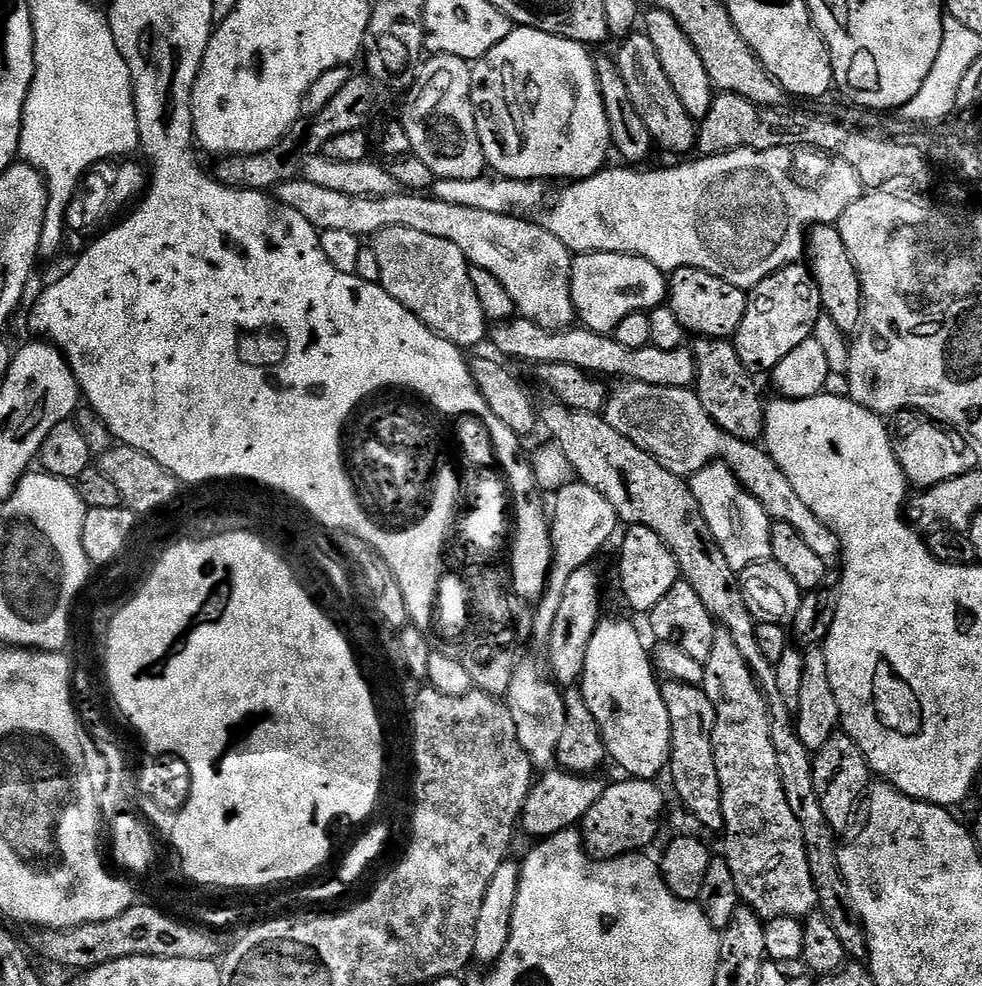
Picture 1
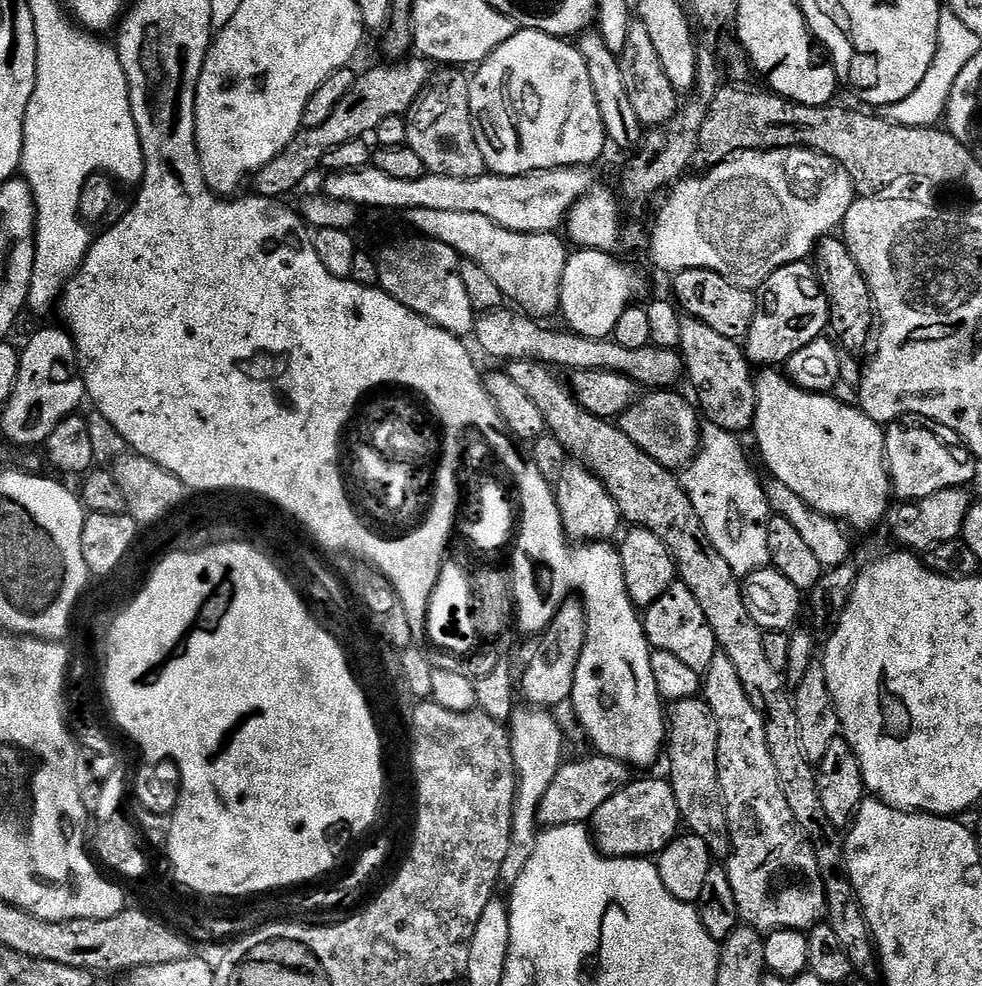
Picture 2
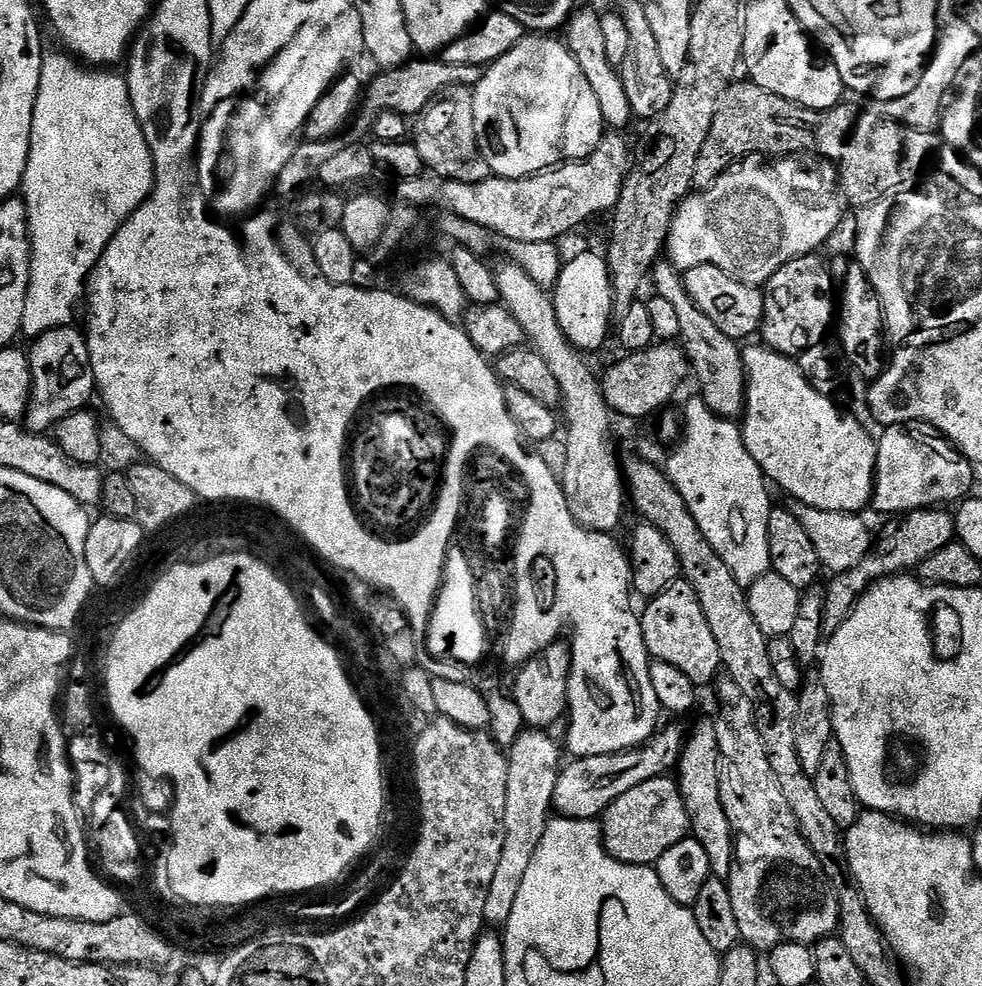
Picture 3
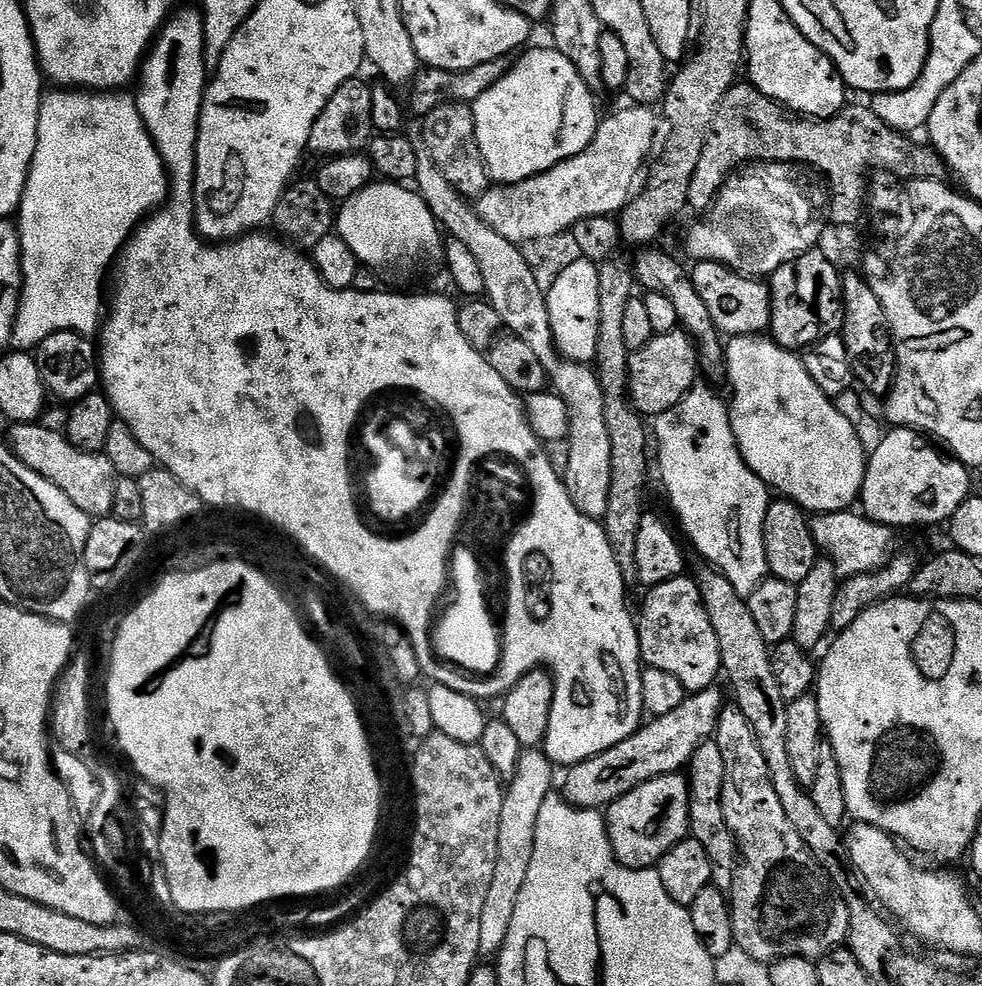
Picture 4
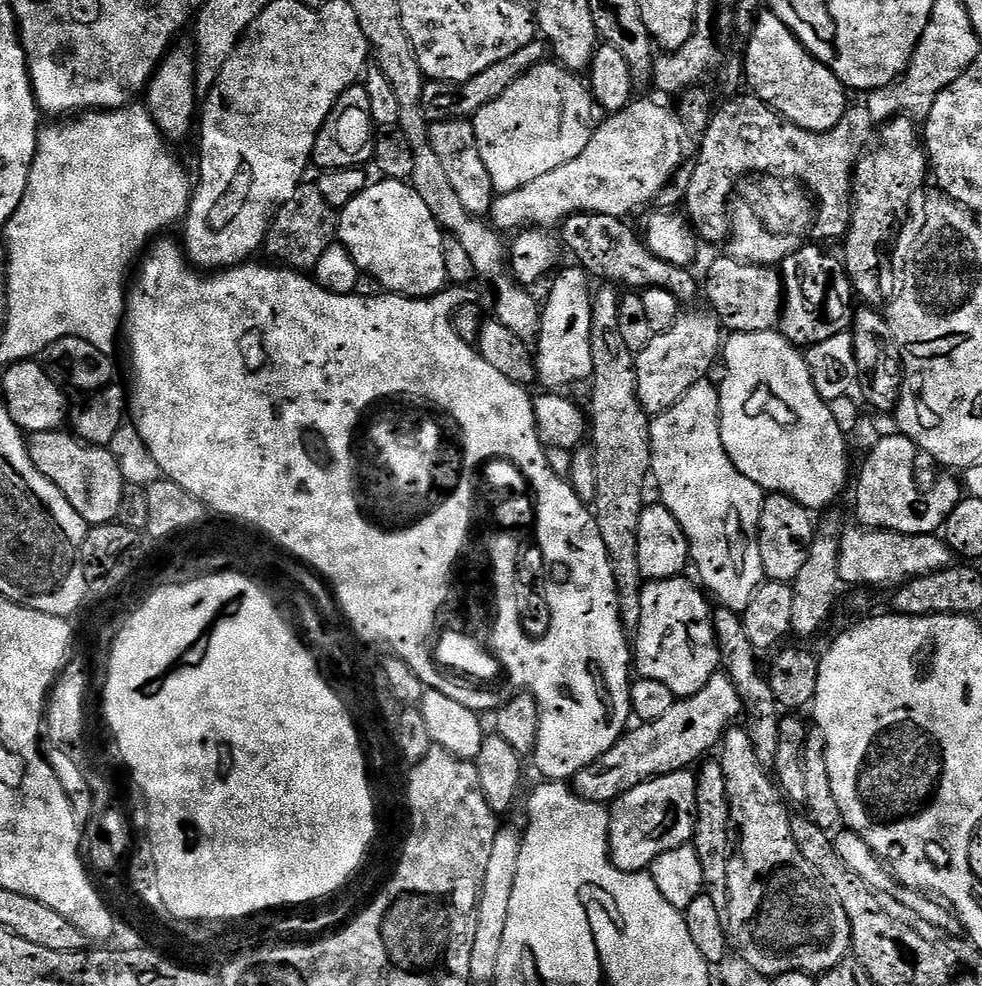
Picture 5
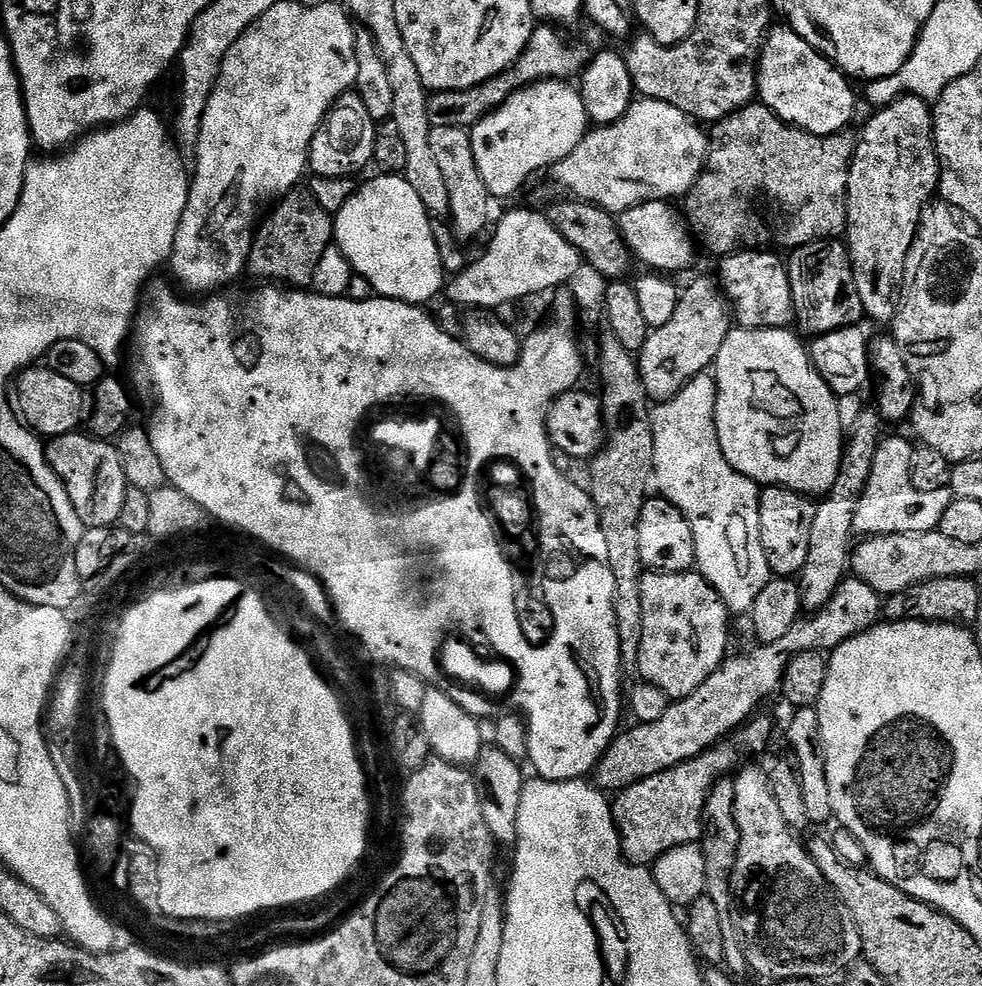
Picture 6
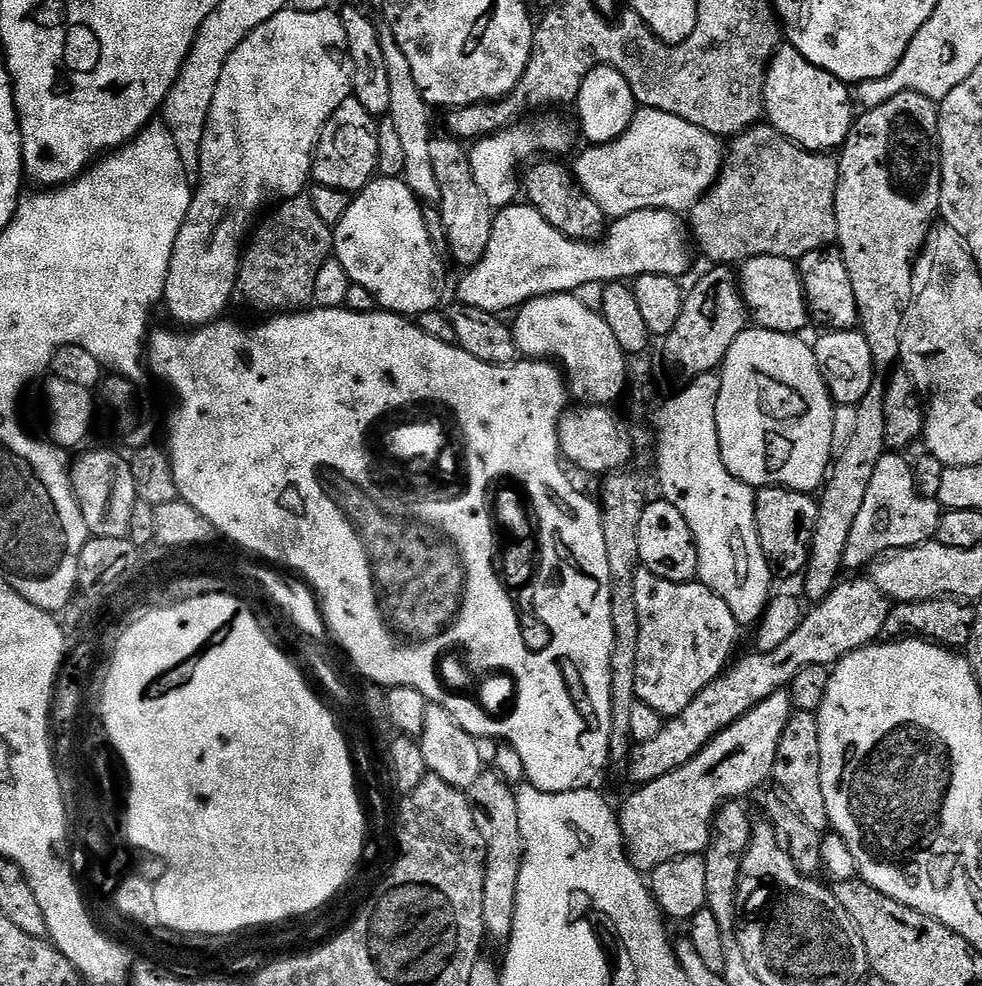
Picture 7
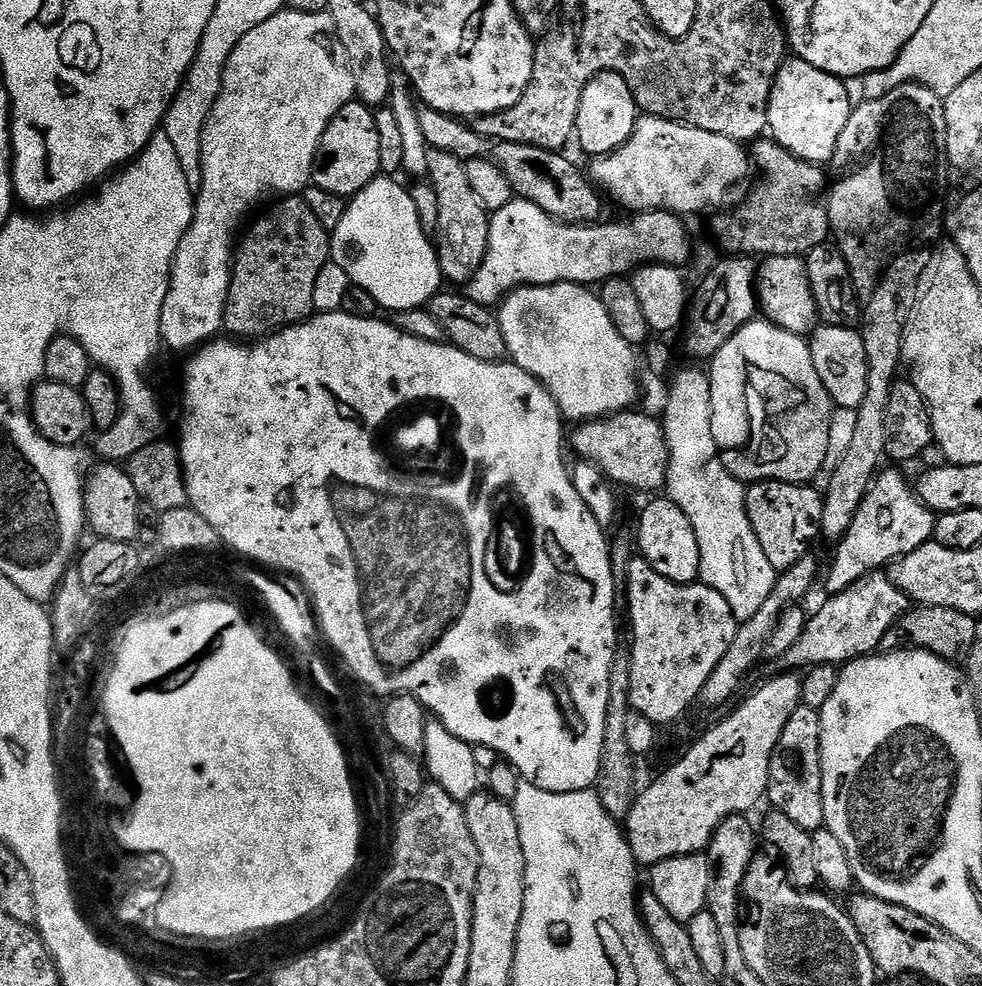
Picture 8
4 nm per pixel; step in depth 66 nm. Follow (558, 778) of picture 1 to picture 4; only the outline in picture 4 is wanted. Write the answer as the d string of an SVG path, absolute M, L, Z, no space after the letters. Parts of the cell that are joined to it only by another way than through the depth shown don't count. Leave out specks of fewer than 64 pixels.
M713 686L705 692L688 694L677 709L649 719L630 738L618 742L618 746L571 765L562 789L564 799L576 808L604 810L622 798L622 794L630 794L630 790L639 784L687 769L694 750L698 750L702 741L713 739L716 723L726 703L726 697L718 689Z

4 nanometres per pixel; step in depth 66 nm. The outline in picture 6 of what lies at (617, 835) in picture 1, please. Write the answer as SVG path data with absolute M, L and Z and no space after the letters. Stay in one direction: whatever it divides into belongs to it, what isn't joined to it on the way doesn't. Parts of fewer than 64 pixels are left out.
M757 715L749 719L739 730L732 733L723 742L714 748L709 748L700 756L688 760L685 764L679 764L676 768L666 770L662 774L654 774L637 784L631 784L614 800L614 815L616 828L620 831L620 849L624 852L624 858L630 864L637 866L655 865L656 859L670 850L674 850L683 844L695 844L704 834L704 807L706 798L712 793L712 787L729 772L735 773L741 767L747 756L760 752L768 744L772 736L772 724L766 717Z

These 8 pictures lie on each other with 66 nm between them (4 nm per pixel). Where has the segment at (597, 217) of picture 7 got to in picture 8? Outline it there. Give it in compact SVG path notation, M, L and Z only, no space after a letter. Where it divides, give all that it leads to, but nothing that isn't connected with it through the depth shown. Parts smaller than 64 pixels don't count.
M427 106L421 107L419 111L418 123L422 128L422 138L426 140L431 151L452 154L454 158L465 162L486 153L487 159L504 173L508 185L517 197L529 200L553 219L571 225L587 225L597 219L597 193L594 191L594 185L585 173L584 176L580 173L580 168L574 161L564 157L563 151L551 152L529 144L515 144L505 140L495 141L490 147L488 139L472 131L463 119L435 112Z

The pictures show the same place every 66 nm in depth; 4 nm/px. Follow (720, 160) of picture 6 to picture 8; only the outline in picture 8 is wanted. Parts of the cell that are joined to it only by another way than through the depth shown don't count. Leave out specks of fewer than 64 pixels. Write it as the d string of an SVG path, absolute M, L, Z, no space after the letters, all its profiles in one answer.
M761 138L751 145L750 160L760 167L764 181L745 198L741 208L733 207L711 217L717 246L732 258L803 257L821 247L830 236L828 209L816 201L826 188L825 169L799 160L771 138Z

